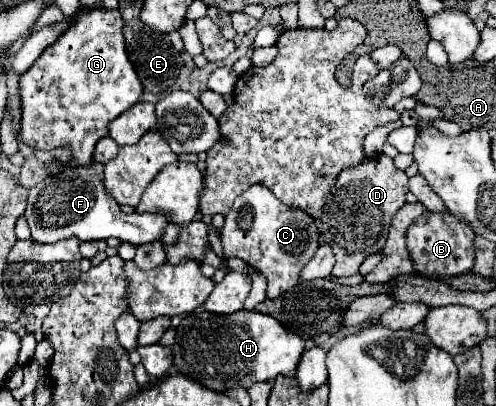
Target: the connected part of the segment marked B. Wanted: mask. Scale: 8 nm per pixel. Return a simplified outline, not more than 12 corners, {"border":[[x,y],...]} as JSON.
{"border":[[448,212],[408,228],[418,274],[466,274],[472,228]]}

